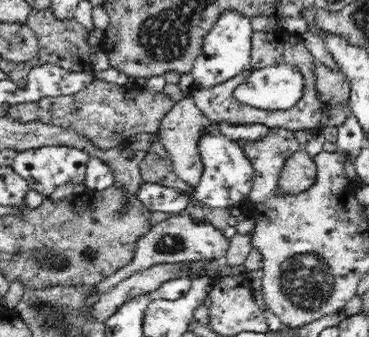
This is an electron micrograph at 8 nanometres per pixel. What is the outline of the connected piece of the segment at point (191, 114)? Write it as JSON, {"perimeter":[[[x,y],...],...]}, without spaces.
{"perimeter":[[[187,96],[184,100],[174,103],[174,107],[164,116],[158,131],[160,142],[164,146],[164,150],[168,152],[168,158],[173,164],[173,170],[182,181],[190,184],[193,188],[199,184],[203,172],[202,157],[198,150],[200,135],[204,129],[210,129],[212,123],[213,121],[206,118],[197,108],[195,101]]]}

